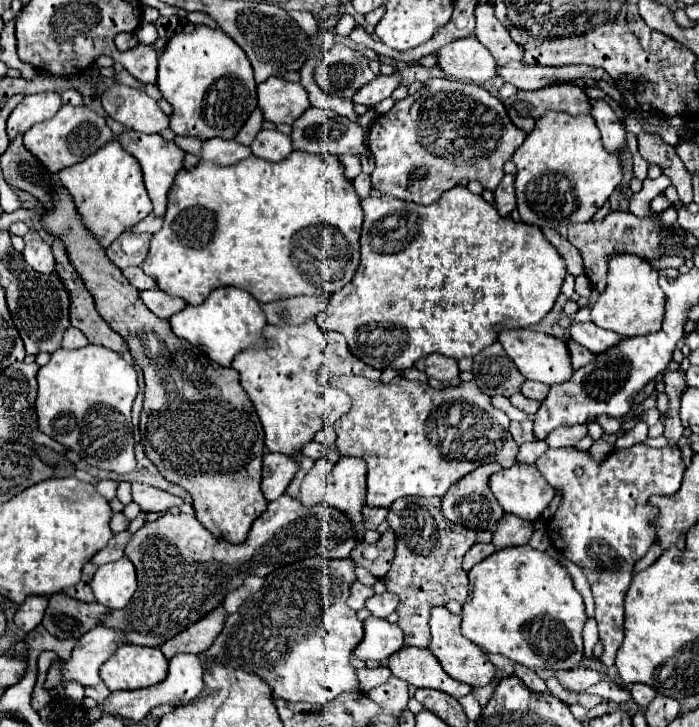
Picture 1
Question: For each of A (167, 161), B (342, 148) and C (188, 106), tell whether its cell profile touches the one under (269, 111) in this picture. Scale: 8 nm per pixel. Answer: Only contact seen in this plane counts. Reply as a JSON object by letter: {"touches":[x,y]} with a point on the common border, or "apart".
{"A":"apart","B":{"touches":[300,114]},"C":{"touches":[256,97]}}

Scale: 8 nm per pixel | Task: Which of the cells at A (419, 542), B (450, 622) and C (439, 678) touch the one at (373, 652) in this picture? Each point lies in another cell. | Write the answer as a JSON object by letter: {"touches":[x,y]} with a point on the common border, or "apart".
{"A":{"touches":[403,633]},"B":"apart","C":{"touches":[395,653]}}

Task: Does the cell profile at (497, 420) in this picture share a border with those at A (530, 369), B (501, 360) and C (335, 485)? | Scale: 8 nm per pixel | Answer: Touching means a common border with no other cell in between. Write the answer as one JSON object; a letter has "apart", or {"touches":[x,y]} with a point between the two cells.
{"A":"apart","B":{"touches":[479,389]},"C":{"touches":[366,471]}}

